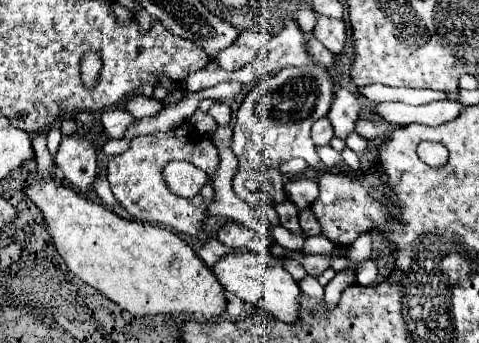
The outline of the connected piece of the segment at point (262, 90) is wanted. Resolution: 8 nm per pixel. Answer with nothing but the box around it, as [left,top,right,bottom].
[230,66,334,172]

